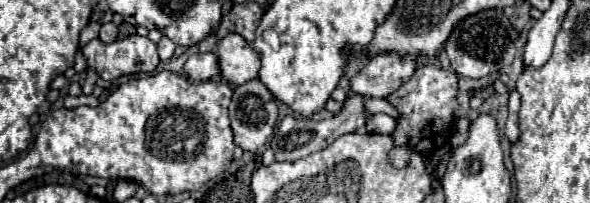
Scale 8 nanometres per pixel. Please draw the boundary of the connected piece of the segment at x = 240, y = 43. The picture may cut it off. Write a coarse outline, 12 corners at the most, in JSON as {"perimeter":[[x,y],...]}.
{"perimeter":[[237,33],[219,41],[221,75],[231,85],[255,79],[261,57]]}

